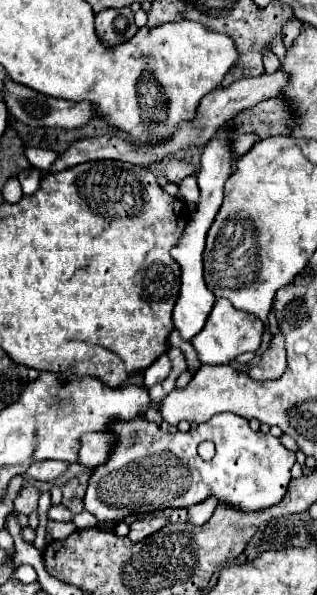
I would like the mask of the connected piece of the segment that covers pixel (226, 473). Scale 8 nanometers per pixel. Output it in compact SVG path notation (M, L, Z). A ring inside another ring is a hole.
M234 413L214 415L210 421L200 423L186 433L164 433L158 425L146 423L144 417L138 417L128 425L112 425L110 431L120 435L120 441L110 459L104 465L96 467L96 471L92 473L84 497L84 509L96 515L98 521L120 521L132 513L154 513L154 509L160 511L171 507L192 507L206 501L208 497L216 497L222 505L240 511L262 511L278 505L284 499L284 493L288 491L288 483L292 479L290 467L296 461L294 453L284 449L284 445L276 437L272 437L270 433L252 431L248 419ZM208 439L214 441L216 455L212 461L202 461L196 449L202 441Z

